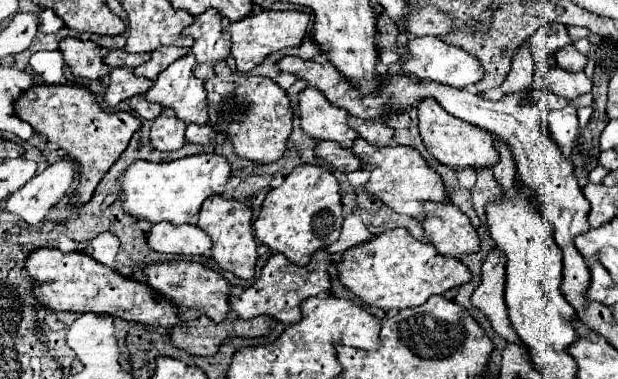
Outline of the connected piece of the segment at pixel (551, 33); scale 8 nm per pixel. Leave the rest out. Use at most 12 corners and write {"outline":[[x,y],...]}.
{"outline":[[550,23],[530,37],[532,89],[546,91],[556,49],[572,43],[564,25]]}

